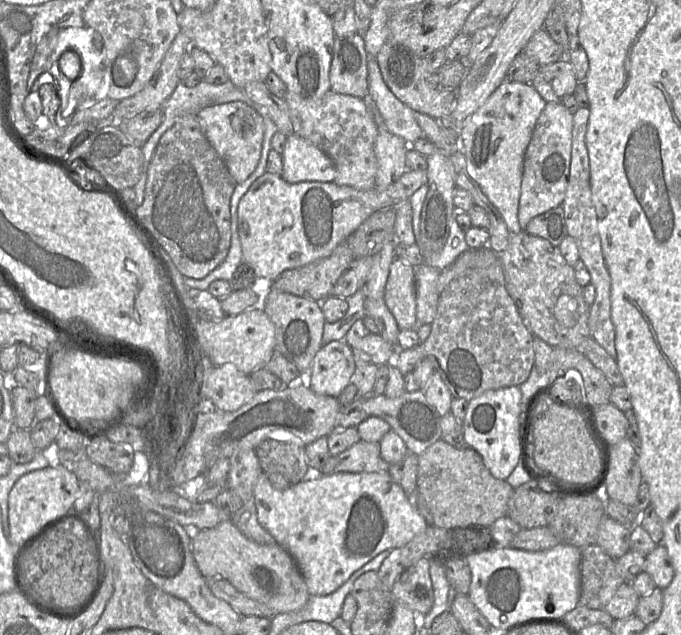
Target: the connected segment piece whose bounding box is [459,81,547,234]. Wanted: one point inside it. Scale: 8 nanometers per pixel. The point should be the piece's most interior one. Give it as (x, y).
(494, 139)

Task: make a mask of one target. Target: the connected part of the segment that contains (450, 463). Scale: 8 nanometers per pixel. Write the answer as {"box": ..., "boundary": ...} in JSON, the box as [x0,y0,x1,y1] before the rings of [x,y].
{"box":[416,439,513,527],"boundary":[[[439,439],[418,455],[416,491],[424,499],[435,527],[490,526],[507,515],[513,489],[507,480],[495,478],[481,455],[470,447],[456,448]]]}

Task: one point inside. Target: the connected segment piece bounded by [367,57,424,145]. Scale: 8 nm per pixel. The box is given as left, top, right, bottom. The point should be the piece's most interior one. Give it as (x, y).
(399, 119)

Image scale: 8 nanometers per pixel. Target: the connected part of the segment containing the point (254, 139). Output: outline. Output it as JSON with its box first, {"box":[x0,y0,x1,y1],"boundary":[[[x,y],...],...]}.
{"box":[197,101,264,184],"boundary":[[[234,101],[207,106],[197,113],[202,131],[226,164],[237,184],[244,182],[256,169],[262,150],[264,122],[261,115],[244,102]]]}

